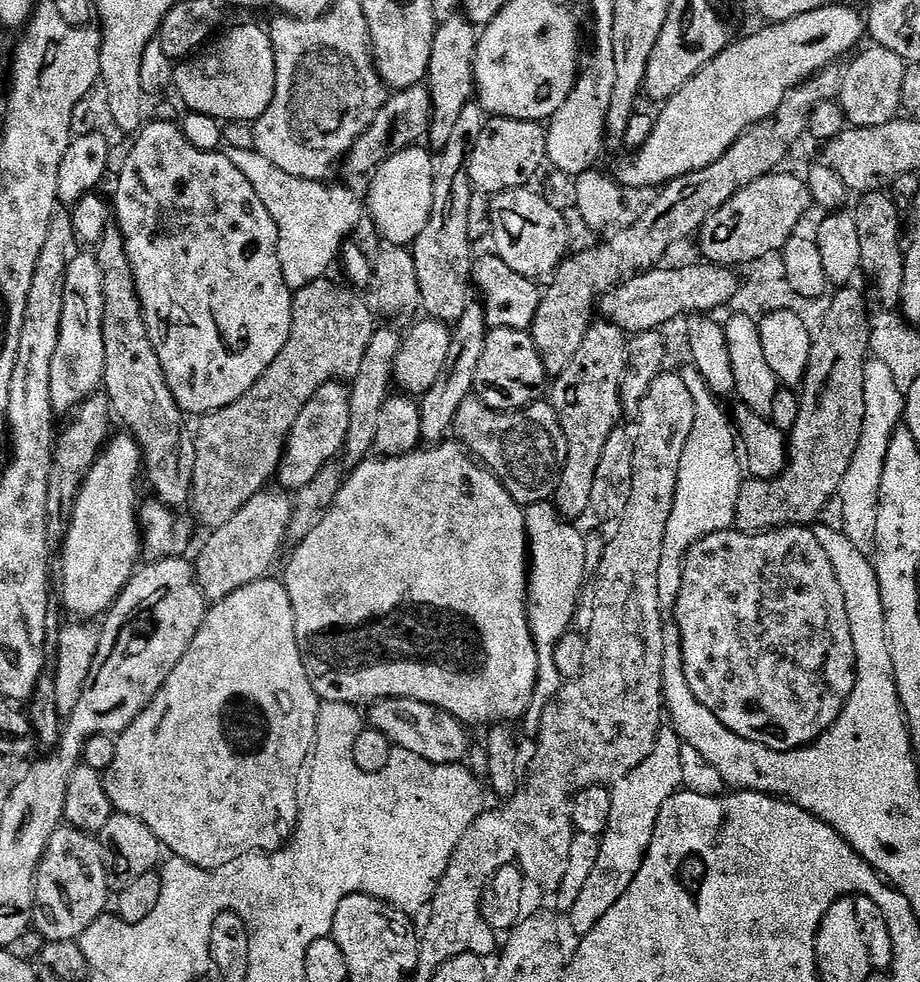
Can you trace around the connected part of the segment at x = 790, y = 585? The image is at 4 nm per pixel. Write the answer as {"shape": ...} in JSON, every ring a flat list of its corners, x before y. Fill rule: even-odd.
{"shape":[[784,526,779,530,764,530,761,536,747,536,744,530,725,530,713,532,712,535,700,538,691,545,686,561,683,563,683,581,679,585,678,599,675,601,676,620,680,623,679,635,688,640,688,657,690,661,691,680,700,686,705,696,704,705,712,709,718,718,722,718,725,728,729,728,735,736,752,739,754,742,771,745,773,753,804,750,815,745,823,732,828,732,840,720,848,699,856,692,856,652,858,646,854,640,794,640,796,622,802,614,810,614,810,596,830,596,838,592,838,600,826,600,828,604,846,604,842,586,836,577,834,566,825,550,818,544,811,527,794,528],[706,580,716,580,716,588,698,588,698,584,706,584]]}

